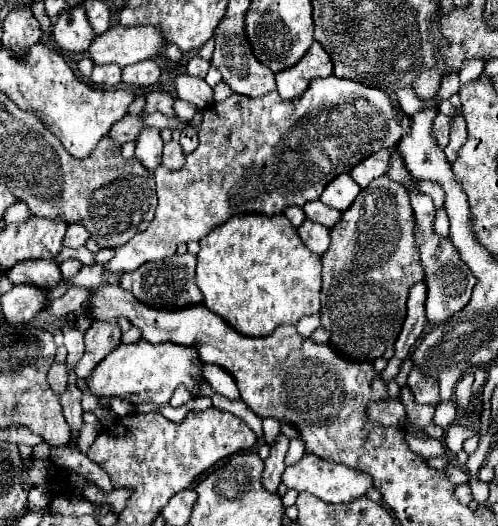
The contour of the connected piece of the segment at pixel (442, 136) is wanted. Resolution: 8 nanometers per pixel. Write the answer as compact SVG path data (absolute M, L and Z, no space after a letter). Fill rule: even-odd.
M459 108L455 110L453 116L445 116L445 114L441 114L441 112L437 114L433 128L435 128L435 138L439 140L441 148L445 148L445 146L449 144L449 138L451 138L451 124L453 124L453 120L455 120L459 114L461 114Z

